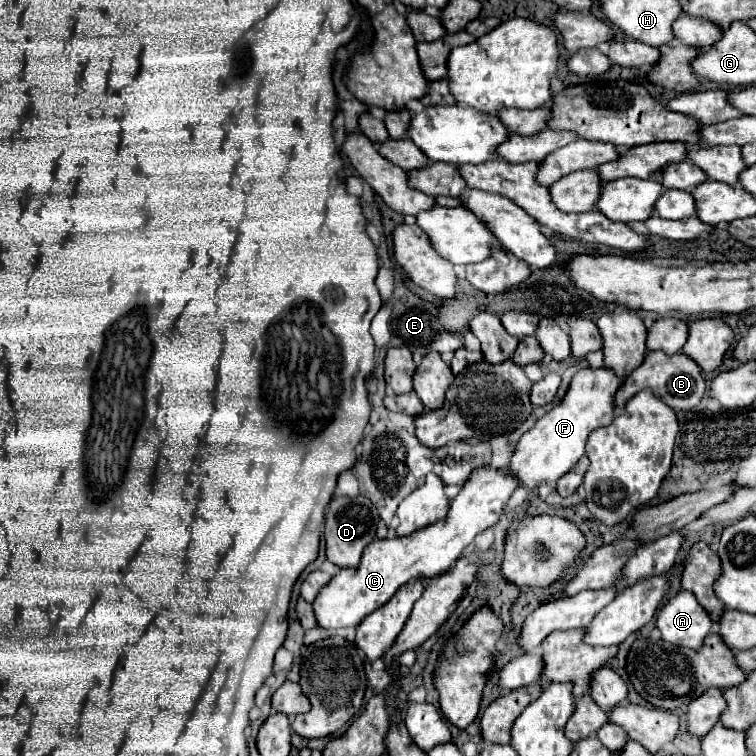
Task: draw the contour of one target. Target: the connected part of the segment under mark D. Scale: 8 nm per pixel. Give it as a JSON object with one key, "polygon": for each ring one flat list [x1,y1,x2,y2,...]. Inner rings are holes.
{"polygon":[[333,496,327,512,325,512,325,554,327,560,337,564,339,568,351,568,357,566,361,560,363,548,375,540,375,524,379,520,377,508,371,504,371,500,363,496,347,498,347,496]]}

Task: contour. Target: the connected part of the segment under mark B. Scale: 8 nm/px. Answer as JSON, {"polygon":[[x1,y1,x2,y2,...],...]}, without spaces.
{"polygon":[[647,352,643,364,639,368,635,368,625,378,623,388,617,390,615,404,619,408,623,408,625,402,631,400,631,396,639,394,643,388,651,388,655,392,655,396,659,396,673,410,683,410,685,412,685,410,693,410,701,402,701,398,703,398,703,394,707,390,707,384,705,384,705,376,703,376,701,368,695,362,691,362,687,358,687,354,679,352,679,354,669,356,665,352]]}

